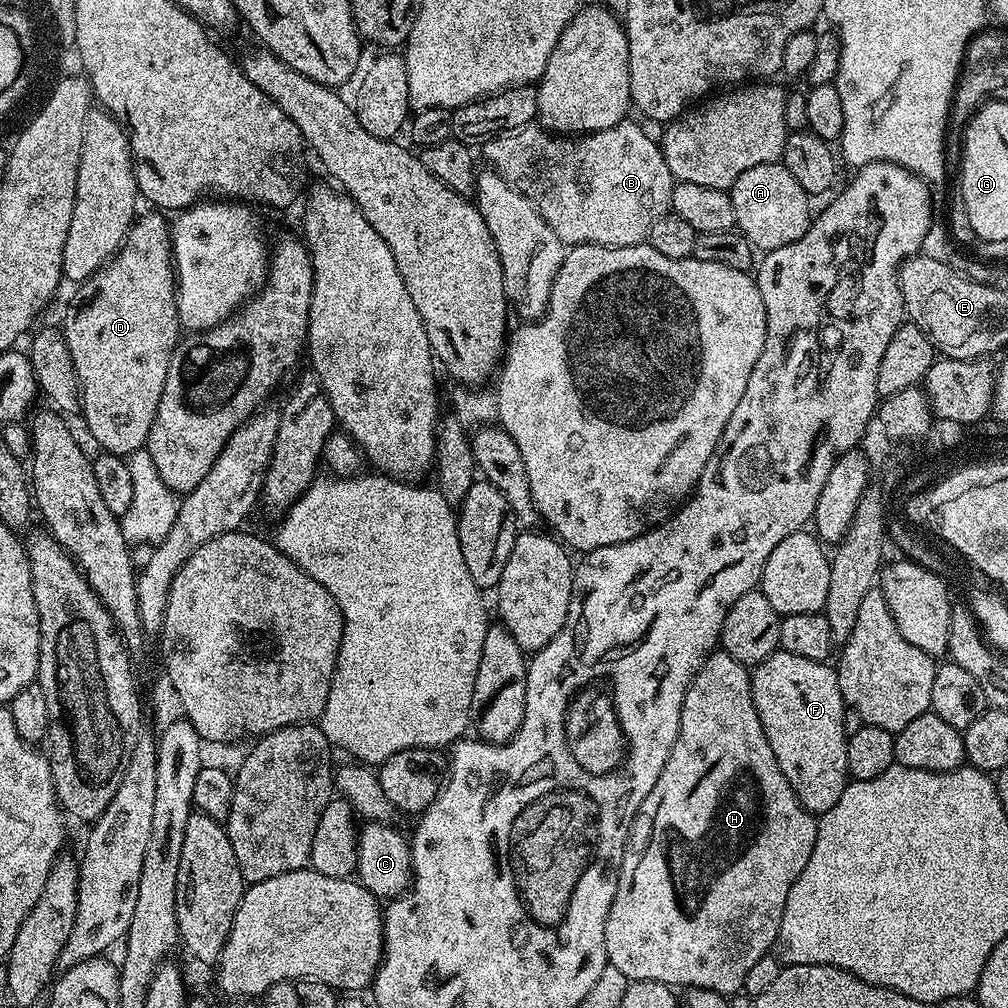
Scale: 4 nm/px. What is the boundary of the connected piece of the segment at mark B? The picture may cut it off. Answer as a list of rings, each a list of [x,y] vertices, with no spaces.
[[[625,118],[613,128],[587,134],[553,134],[543,126],[530,123],[511,134],[500,134],[483,145],[491,167],[510,186],[514,186],[542,214],[565,246],[600,244],[603,248],[625,248],[647,241],[650,226],[669,211],[672,202],[670,166],[666,166],[664,149],[646,134],[639,123]]]

